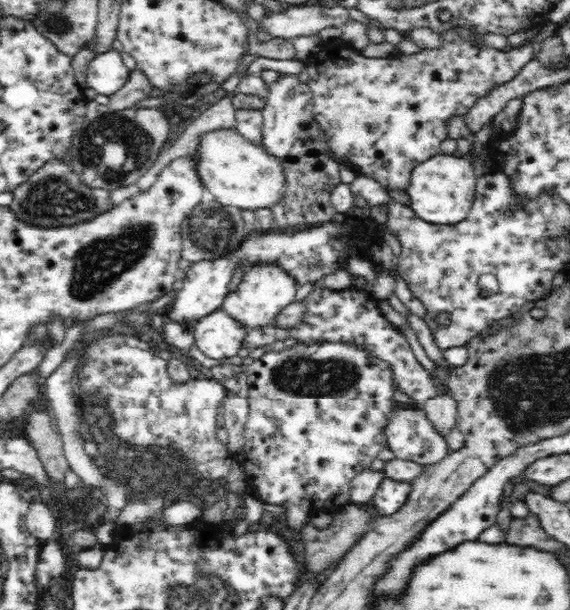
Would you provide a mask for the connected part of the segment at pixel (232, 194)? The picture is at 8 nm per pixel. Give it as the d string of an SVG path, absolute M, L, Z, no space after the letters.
M218 128L212 132L204 132L198 136L193 147L192 155L186 158L192 161L192 167L202 187L208 190L219 204L252 210L278 202L284 170L280 168L276 157L268 154L261 145L240 135L238 130Z

